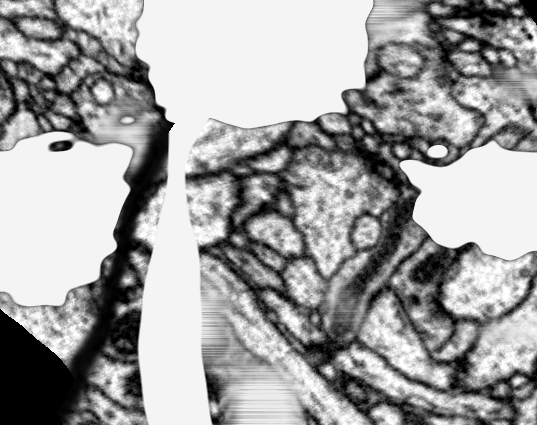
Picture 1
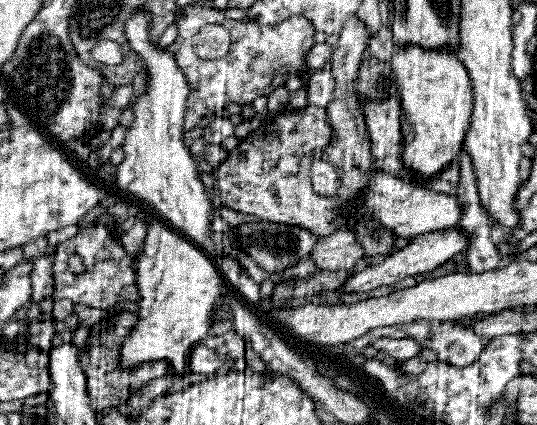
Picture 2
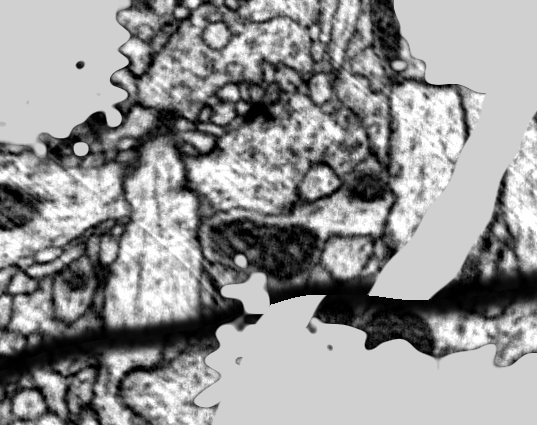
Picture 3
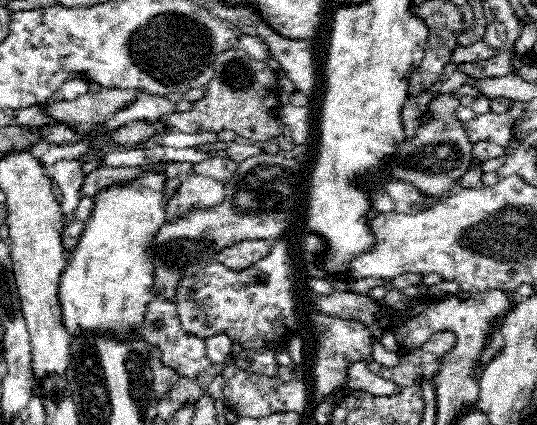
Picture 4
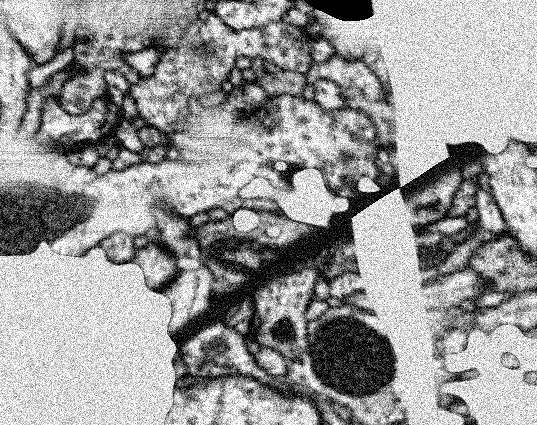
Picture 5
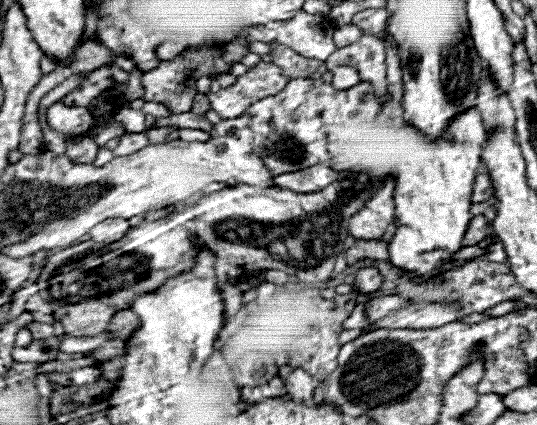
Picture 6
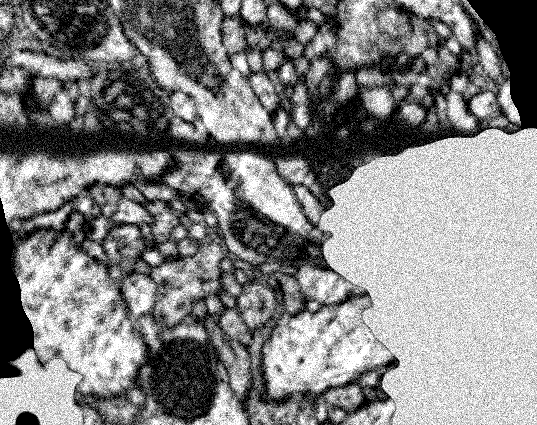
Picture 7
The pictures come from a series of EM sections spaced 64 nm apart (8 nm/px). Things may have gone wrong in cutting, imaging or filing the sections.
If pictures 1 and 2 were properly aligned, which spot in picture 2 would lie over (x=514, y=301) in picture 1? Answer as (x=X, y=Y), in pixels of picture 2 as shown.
(x=467, y=86)

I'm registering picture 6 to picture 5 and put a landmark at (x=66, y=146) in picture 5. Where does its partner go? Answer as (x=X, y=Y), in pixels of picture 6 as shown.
(x=67, y=140)

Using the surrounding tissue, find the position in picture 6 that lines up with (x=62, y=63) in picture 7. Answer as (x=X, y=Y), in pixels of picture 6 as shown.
(x=9, y=313)

